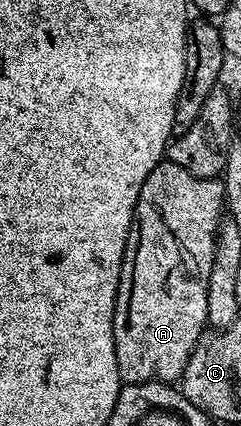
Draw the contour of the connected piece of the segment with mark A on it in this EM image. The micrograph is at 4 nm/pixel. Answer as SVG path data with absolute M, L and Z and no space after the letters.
M162 159L147 175L143 187L139 191L137 206L133 209L133 226L129 229L129 238L125 244L125 258L119 279L119 291L115 303L115 319L113 320L113 334L115 335L115 359L119 363L119 375L126 385L147 383L148 381L163 381L166 383L180 382L183 371L187 367L187 359L191 359L191 351L201 340L207 329L207 279L211 279L211 263L215 255L215 243L223 220L225 203L224 180L211 177L196 177L183 167L179 167L168 159Z

